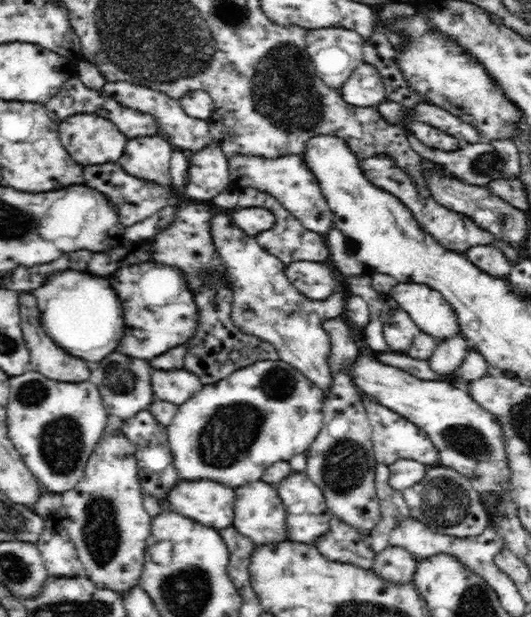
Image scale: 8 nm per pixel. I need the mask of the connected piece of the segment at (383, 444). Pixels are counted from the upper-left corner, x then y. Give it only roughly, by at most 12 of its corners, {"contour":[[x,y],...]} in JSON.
{"contour":[[360,391],[377,463],[437,465],[430,438]]}

